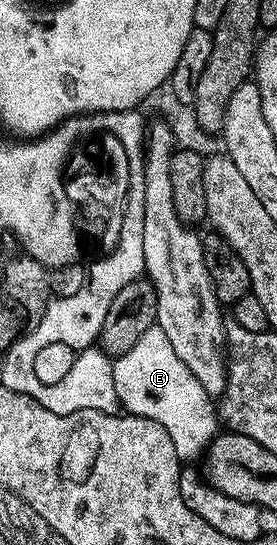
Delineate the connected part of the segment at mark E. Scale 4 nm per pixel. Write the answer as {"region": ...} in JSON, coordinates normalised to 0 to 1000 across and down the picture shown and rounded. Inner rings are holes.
{"region":[[[585,604],[520,609],[469,644],[422,655],[408,673],[426,741],[458,760],[523,761],[585,778],[661,848],[686,850],[697,839],[740,833],[765,798],[794,787],[776,738],[679,673],[650,666],[650,651],[635,651]]]}

